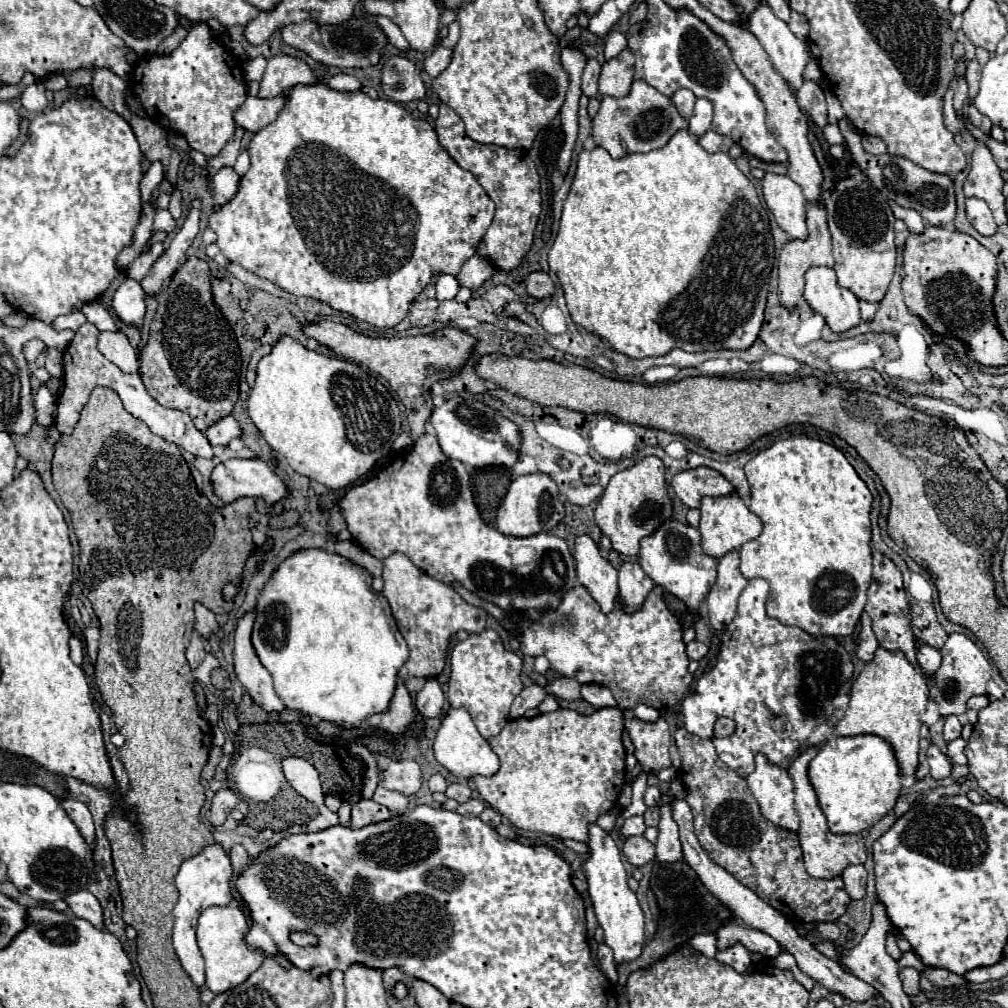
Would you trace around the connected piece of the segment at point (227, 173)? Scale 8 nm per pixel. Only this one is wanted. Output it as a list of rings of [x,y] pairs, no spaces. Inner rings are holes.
[[[226,167],[225,170],[220,170],[213,176],[212,195],[214,195],[214,201],[218,207],[228,203],[236,195],[238,181],[240,181],[240,177],[236,175],[236,171],[232,167]]]

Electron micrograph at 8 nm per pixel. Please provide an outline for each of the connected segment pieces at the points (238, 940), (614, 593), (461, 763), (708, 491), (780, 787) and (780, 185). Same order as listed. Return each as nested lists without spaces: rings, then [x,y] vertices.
[[[224,905],[224,907],[210,907],[204,909],[198,917],[196,939],[200,953],[206,961],[206,987],[212,993],[224,993],[240,983],[244,983],[264,961],[264,955],[256,949],[250,949],[244,941],[248,933],[248,919],[238,905]]]
[[[578,535],[574,545],[578,581],[590,591],[604,613],[610,613],[618,597],[618,571],[600,555],[590,535]]]
[[[448,709],[438,729],[438,735],[434,739],[434,755],[436,755],[436,761],[442,763],[452,775],[462,777],[462,779],[472,779],[474,775],[492,777],[500,769],[498,755],[492,753],[490,743],[478,733],[466,709]]]
[[[696,467],[688,471],[680,471],[672,479],[672,489],[680,497],[686,507],[700,507],[700,499],[706,495],[730,495],[734,487],[728,479],[724,479],[718,471],[708,467]]]
[[[756,755],[756,769],[746,777],[748,789],[756,797],[762,815],[792,833],[798,833],[798,813],[794,809],[794,787],[786,769]]]
[[[766,173],[762,179],[762,195],[772,211],[778,227],[792,239],[806,239],[806,199],[802,187],[788,175]]]

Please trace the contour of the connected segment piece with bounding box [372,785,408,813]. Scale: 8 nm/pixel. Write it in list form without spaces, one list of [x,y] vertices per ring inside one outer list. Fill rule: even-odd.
[[[380,785],[376,787],[372,799],[374,799],[376,803],[388,807],[388,809],[394,811],[394,813],[404,813],[404,811],[408,809],[408,799],[404,799],[404,795],[396,793],[396,791],[388,791],[388,789],[380,787]]]

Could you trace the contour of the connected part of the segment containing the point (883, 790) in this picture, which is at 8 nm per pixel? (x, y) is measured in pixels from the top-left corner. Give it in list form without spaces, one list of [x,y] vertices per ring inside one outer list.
[[[858,735],[858,737],[830,737],[814,755],[808,765],[808,779],[818,795],[822,813],[828,819],[828,829],[836,835],[844,833],[862,833],[876,825],[888,811],[894,809],[898,793],[902,789],[902,775],[892,747],[876,735]]]

